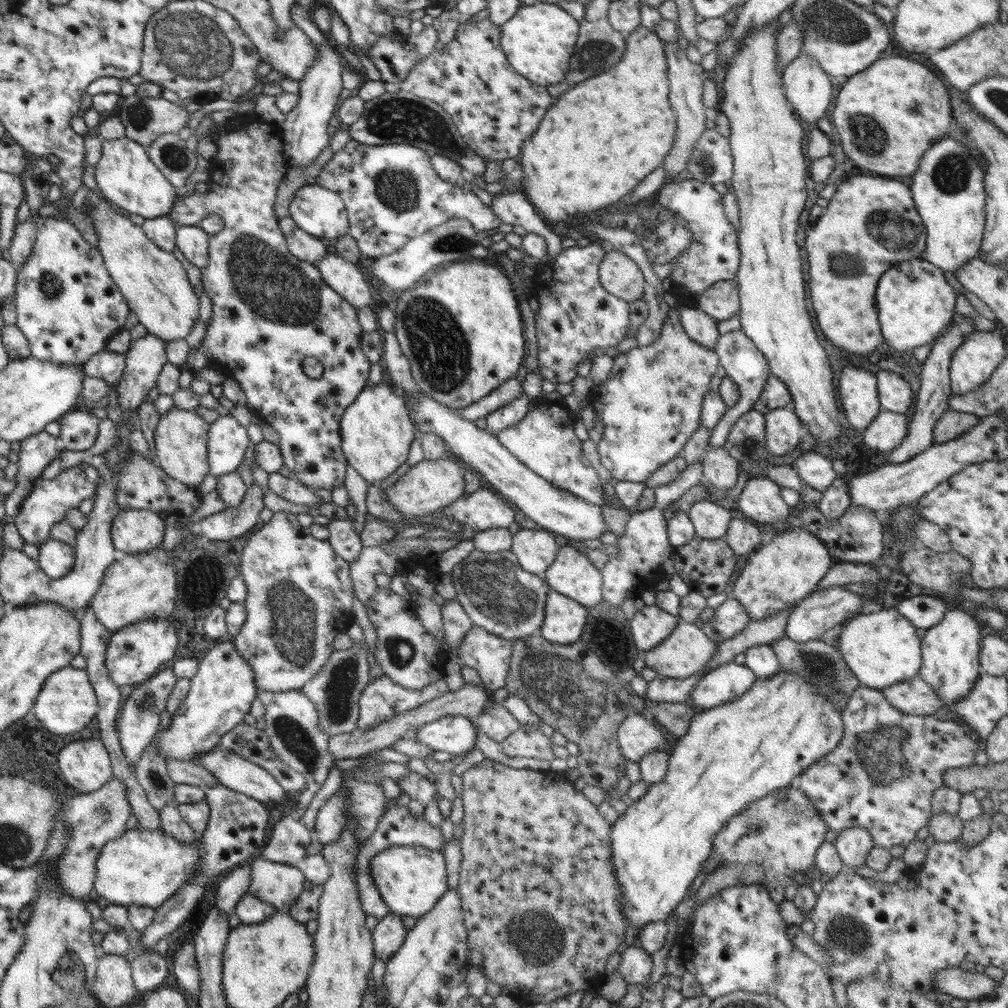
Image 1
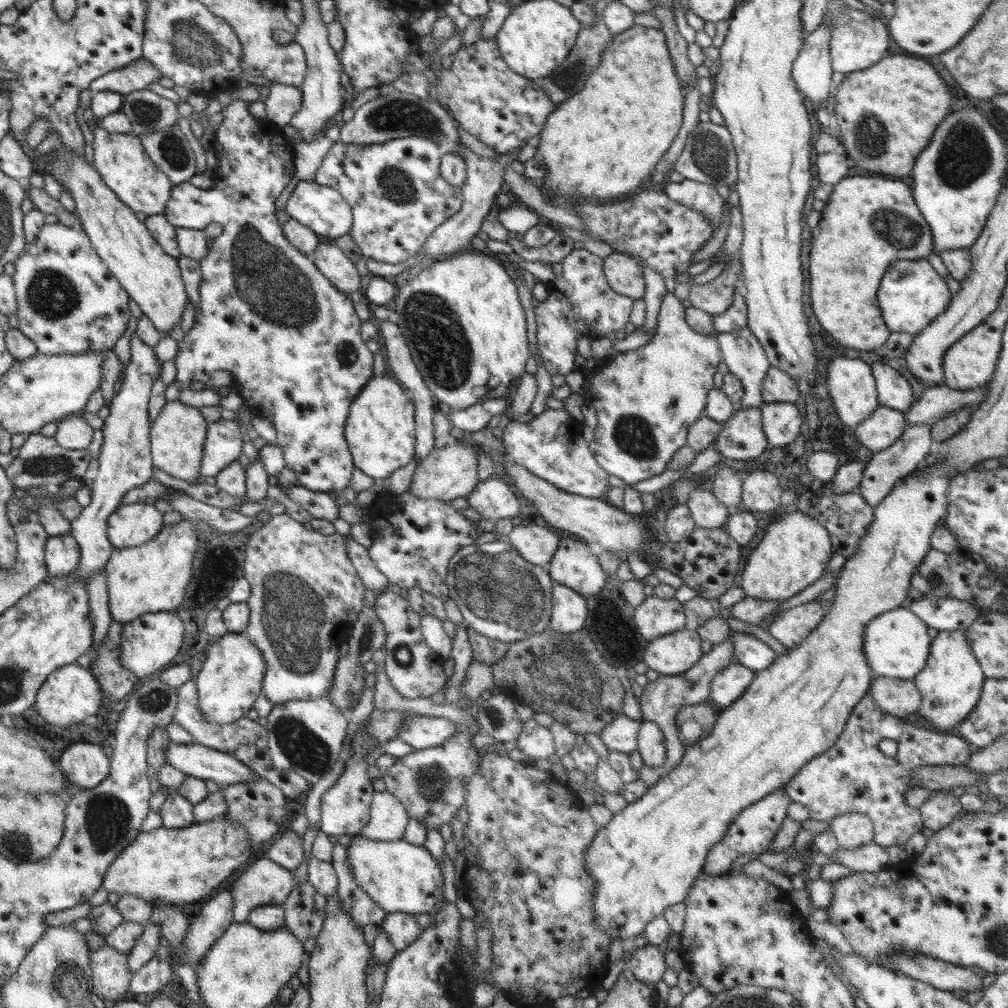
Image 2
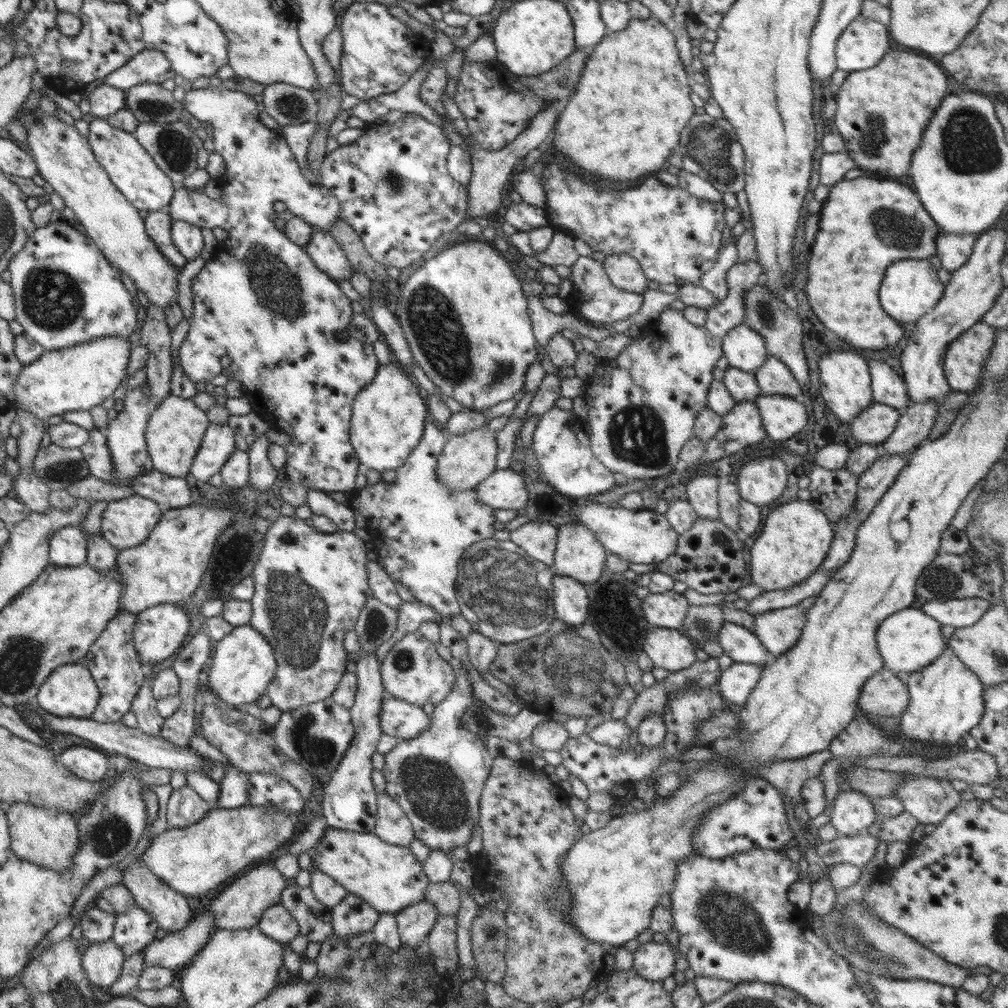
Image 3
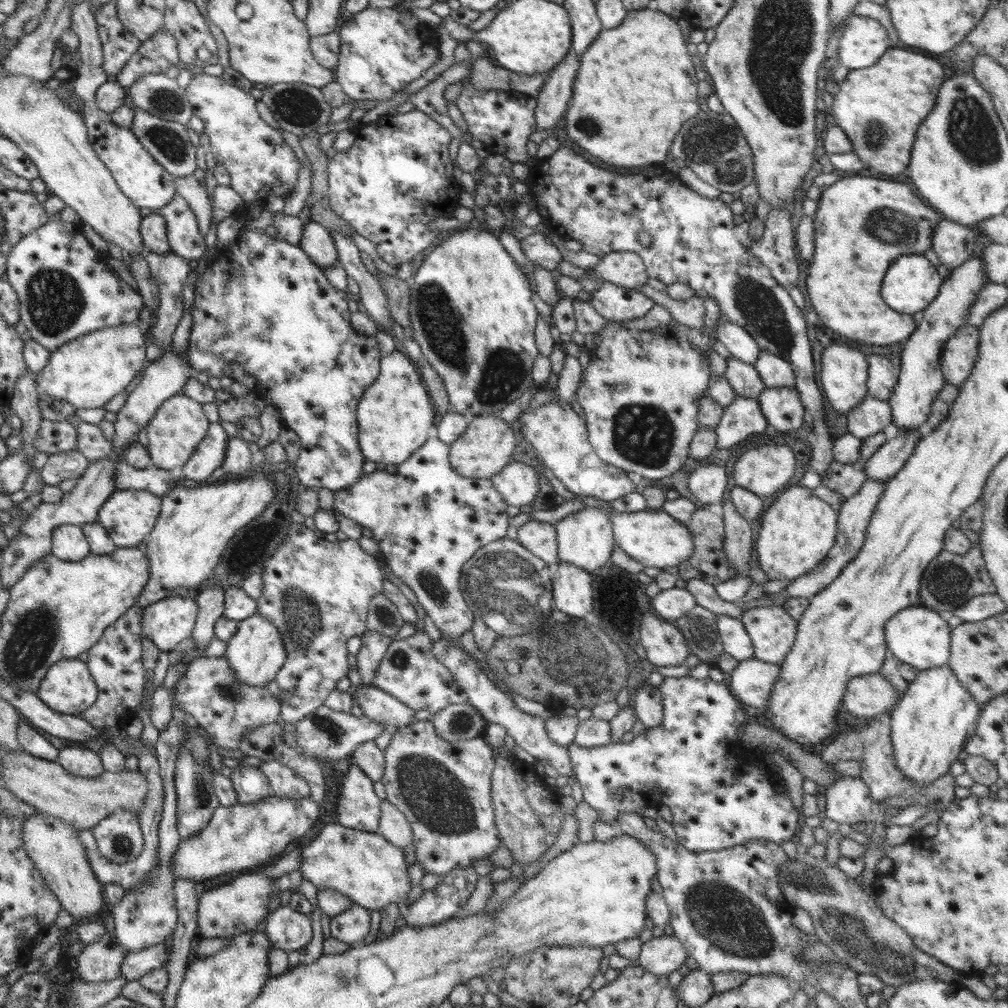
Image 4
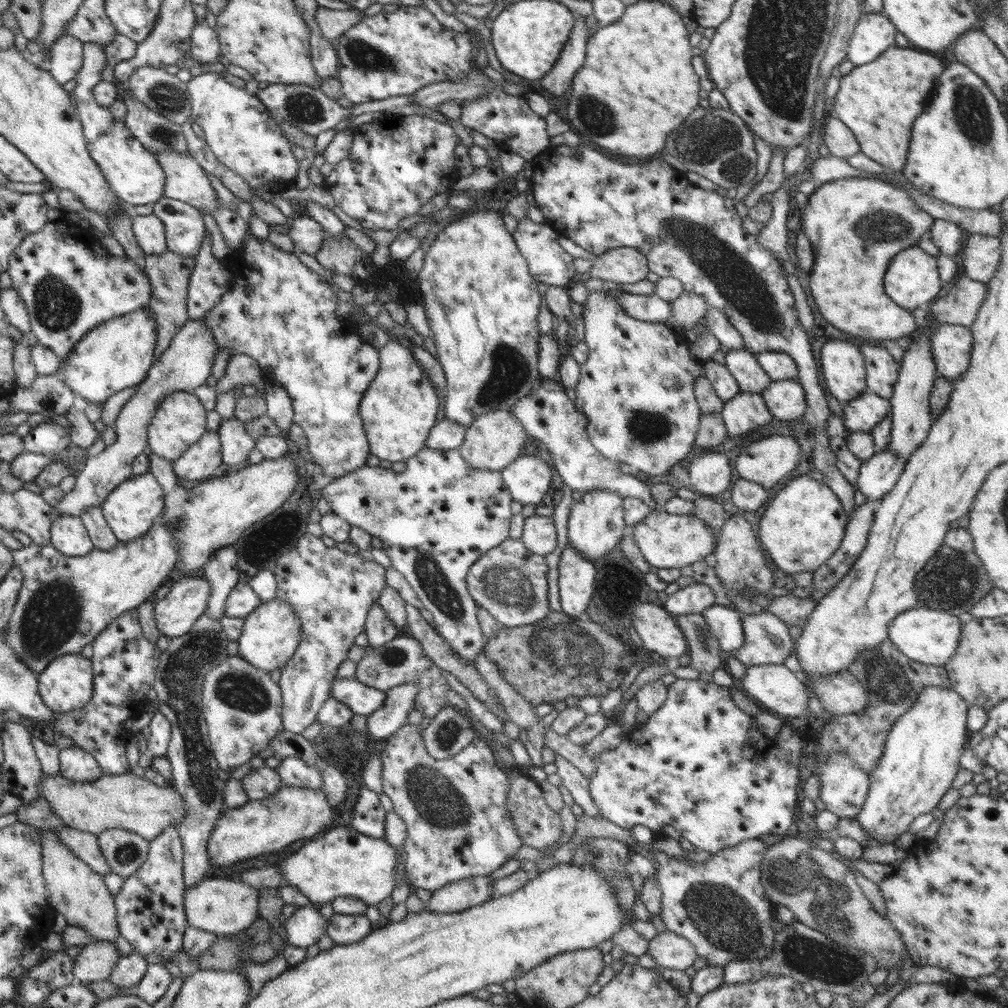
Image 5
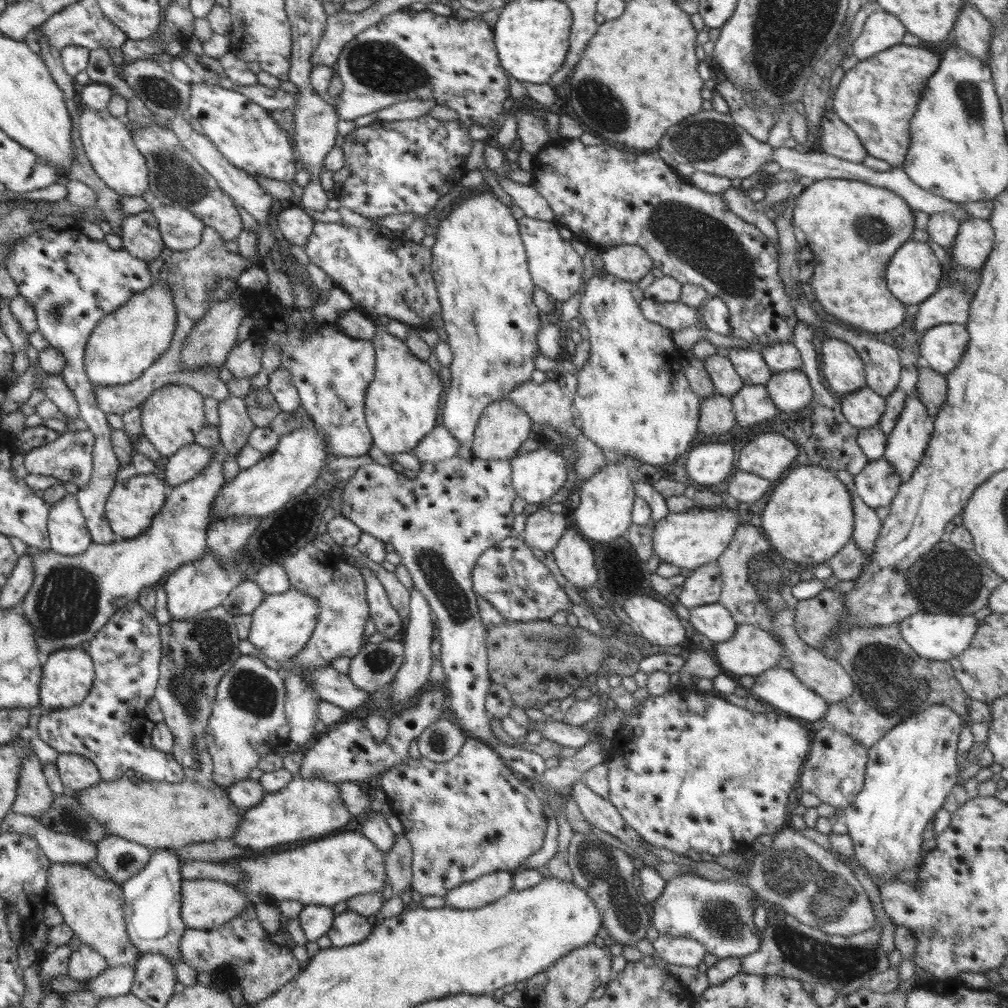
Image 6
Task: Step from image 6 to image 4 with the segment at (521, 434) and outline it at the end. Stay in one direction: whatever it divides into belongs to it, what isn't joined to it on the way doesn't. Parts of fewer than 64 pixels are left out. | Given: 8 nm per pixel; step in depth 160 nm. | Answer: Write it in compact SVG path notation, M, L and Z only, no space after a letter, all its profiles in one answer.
M499 414L477 415L470 418L467 429L449 445L448 460L452 470L464 478L491 479L512 461L515 448L515 432Z

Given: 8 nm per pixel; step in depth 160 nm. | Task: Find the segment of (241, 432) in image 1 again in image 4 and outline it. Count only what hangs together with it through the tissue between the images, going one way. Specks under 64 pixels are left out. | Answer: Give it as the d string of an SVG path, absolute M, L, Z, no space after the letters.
M219 422L210 423L204 439L180 469L183 478L197 481L199 484L211 481L212 473L222 467L229 438L225 428Z

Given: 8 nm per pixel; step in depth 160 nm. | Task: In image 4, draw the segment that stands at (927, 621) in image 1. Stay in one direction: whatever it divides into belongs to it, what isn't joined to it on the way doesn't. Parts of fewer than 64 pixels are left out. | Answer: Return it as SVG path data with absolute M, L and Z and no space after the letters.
M981 594L971 598L950 614L958 616L963 622L980 622L1006 611L1004 601L996 594Z

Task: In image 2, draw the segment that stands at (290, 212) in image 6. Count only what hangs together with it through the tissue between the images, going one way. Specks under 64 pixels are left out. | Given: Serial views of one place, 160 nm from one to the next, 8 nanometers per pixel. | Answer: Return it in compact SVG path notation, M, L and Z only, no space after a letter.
M320 242L311 258L317 269L346 296L351 292L364 291L365 279L338 246Z

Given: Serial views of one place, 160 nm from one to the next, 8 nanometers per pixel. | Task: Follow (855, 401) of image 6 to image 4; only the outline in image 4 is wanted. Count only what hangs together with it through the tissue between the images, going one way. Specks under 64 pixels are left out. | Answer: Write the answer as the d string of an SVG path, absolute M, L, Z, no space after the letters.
M866 395L860 404L847 412L844 422L845 431L855 438L868 438L871 434L882 432L893 422L890 403Z

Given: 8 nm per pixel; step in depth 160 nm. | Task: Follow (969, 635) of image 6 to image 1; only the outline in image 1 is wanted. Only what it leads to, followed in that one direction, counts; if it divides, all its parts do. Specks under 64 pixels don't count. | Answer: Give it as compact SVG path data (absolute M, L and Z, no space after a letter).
M896 608L860 613L843 625L838 650L862 685L882 690L919 674L923 661L921 638L916 635L917 628Z

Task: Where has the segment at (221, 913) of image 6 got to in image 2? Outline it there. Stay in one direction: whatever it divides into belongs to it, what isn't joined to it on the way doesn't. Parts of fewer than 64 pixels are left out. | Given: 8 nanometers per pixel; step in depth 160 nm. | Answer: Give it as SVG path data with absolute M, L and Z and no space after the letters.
M257 858L230 886L233 922L246 923L249 912L260 905L282 906L297 885L292 871L269 858Z

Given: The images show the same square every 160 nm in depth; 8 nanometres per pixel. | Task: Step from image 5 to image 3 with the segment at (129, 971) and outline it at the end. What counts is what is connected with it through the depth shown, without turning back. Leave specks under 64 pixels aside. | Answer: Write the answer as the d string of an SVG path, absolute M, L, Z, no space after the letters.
M207 909L202 915L197 915L192 918L184 929L170 933L164 936L163 940L151 942L151 944L144 948L144 965L147 967L156 966L161 968L168 968L174 972L180 968L184 968L190 964L192 958L198 955L200 950L204 949L211 936L218 930L216 923L214 923L216 916Z

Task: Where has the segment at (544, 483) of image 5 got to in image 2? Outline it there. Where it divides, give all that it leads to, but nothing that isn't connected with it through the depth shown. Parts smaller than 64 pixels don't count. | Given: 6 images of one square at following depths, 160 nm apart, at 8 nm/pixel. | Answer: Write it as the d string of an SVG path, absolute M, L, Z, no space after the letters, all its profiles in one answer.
M498 477L479 482L466 500L469 507L479 512L484 520L508 520L520 514L518 495Z

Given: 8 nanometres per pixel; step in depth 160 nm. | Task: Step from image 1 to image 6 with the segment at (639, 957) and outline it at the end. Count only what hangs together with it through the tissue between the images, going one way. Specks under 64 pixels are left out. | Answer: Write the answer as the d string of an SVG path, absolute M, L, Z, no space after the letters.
M659 935L659 938L652 942L655 955L663 959L668 965L698 967L704 961L704 946L698 941L684 937L672 937L671 935Z

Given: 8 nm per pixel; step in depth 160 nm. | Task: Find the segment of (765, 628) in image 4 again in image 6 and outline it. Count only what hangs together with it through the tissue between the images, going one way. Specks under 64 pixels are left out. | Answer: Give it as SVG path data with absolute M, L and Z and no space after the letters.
M740 624L736 632L726 642L713 643L712 654L721 666L723 672L731 676L754 676L762 674L765 670L776 666L783 658L783 646L769 632L752 626L751 624Z

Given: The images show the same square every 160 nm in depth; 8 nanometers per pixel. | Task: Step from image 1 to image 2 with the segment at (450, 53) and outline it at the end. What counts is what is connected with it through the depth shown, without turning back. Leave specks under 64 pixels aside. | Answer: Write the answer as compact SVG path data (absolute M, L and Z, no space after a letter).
M480 38L478 42L474 42L468 47L460 47L460 50L454 54L450 69L442 68L439 76L440 82L436 87L431 84L433 76L427 76L430 98L448 106L456 121L466 132L476 136L482 144L490 146L498 155L507 155L512 151L520 152L530 138L542 132L548 115L554 112L556 106L558 106L558 104L548 99L548 95L544 93L538 82L520 76L506 64L506 61L501 57L496 38Z

